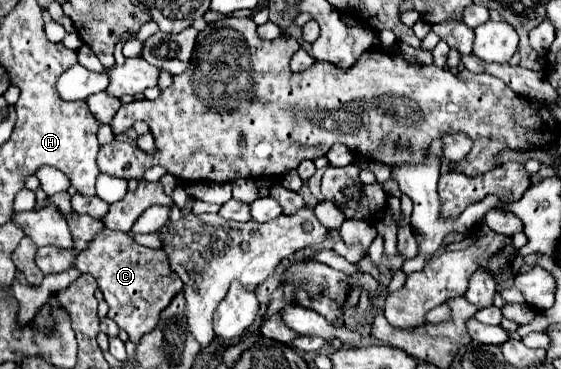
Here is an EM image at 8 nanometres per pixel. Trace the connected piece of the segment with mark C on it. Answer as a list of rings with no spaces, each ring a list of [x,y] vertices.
[[[108,228],[78,254],[76,268],[96,278],[108,304],[108,316],[118,324],[118,328],[128,332],[128,338],[134,344],[158,326],[160,312],[170,304],[172,296],[182,290],[182,280],[170,270],[168,256],[162,248],[144,248],[136,244],[132,236]]]

